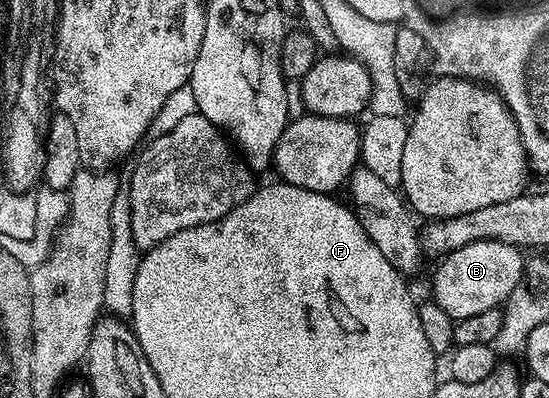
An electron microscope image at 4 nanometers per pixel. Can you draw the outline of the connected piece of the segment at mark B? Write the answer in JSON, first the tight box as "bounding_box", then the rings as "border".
{"bounding_box":[432,241,524,322],"border":[[[477,241],[468,243],[459,249],[451,249],[449,253],[441,258],[438,270],[434,273],[434,293],[432,300],[448,315],[453,317],[455,322],[468,319],[468,315],[480,315],[480,311],[488,311],[504,306],[508,297],[512,294],[517,285],[524,281],[524,256],[523,250],[516,245],[500,243],[499,241]]]}

